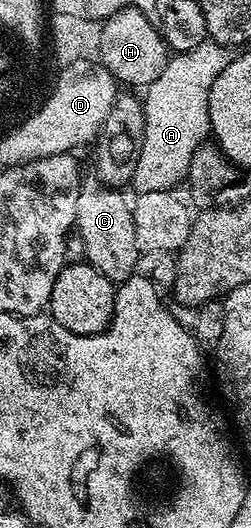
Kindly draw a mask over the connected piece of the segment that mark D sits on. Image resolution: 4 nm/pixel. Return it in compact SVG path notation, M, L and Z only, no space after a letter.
M69 64L61 75L56 75L53 94L47 100L42 119L37 125L37 132L47 139L46 153L63 154L76 151L77 142L92 143L101 132L108 113L119 95L119 83L113 73L100 64Z

